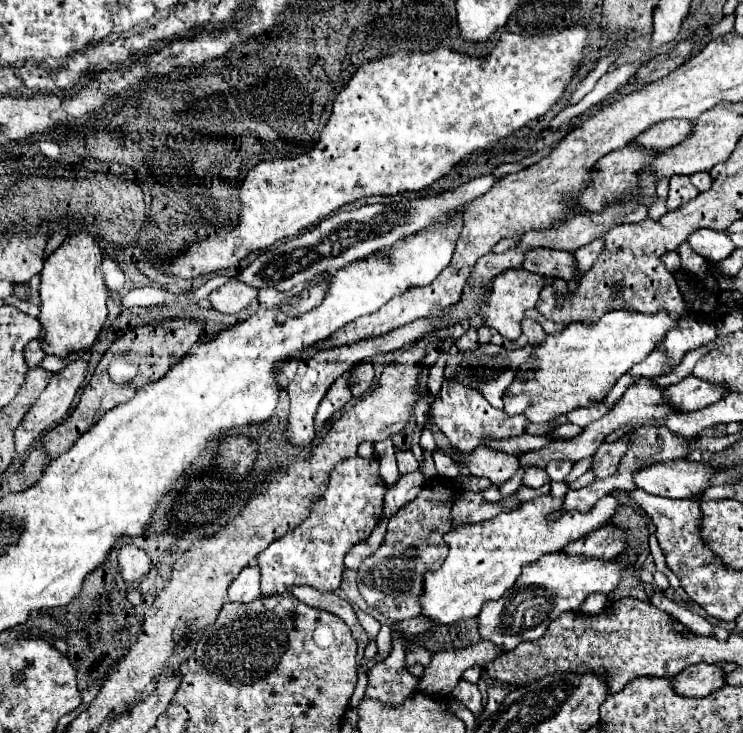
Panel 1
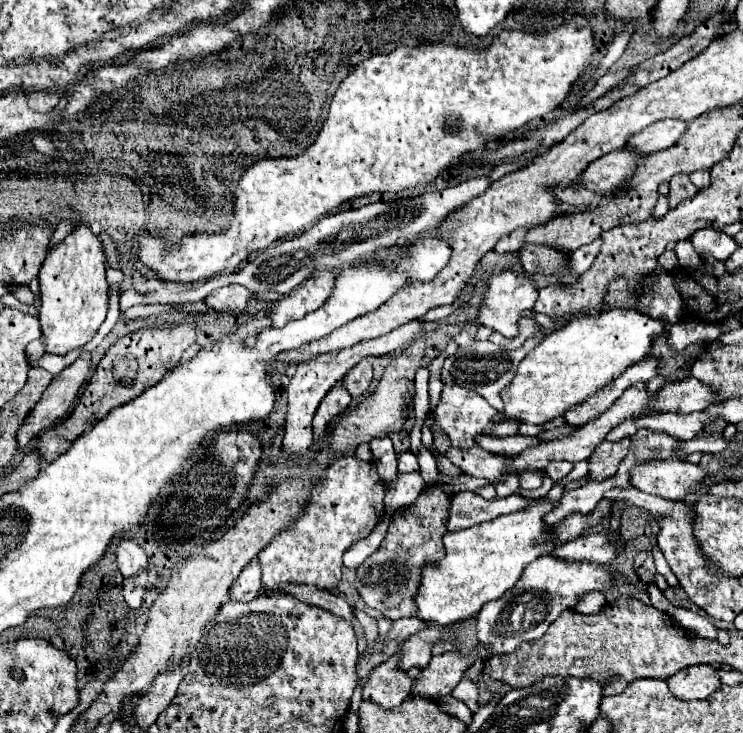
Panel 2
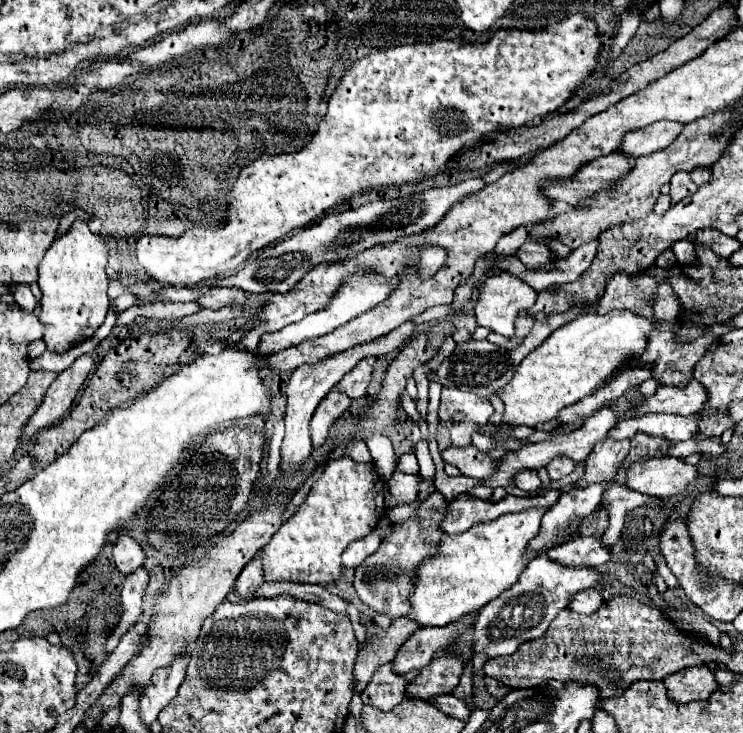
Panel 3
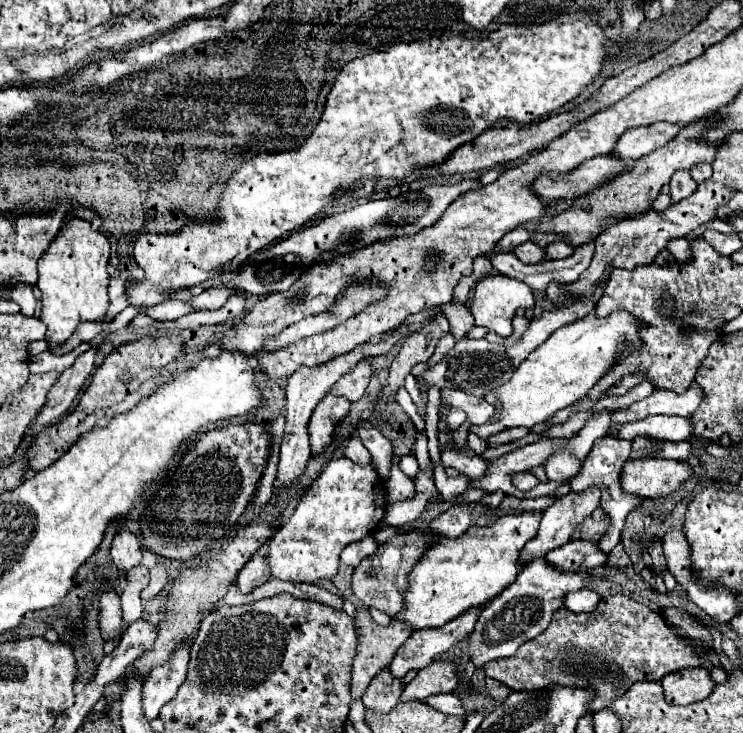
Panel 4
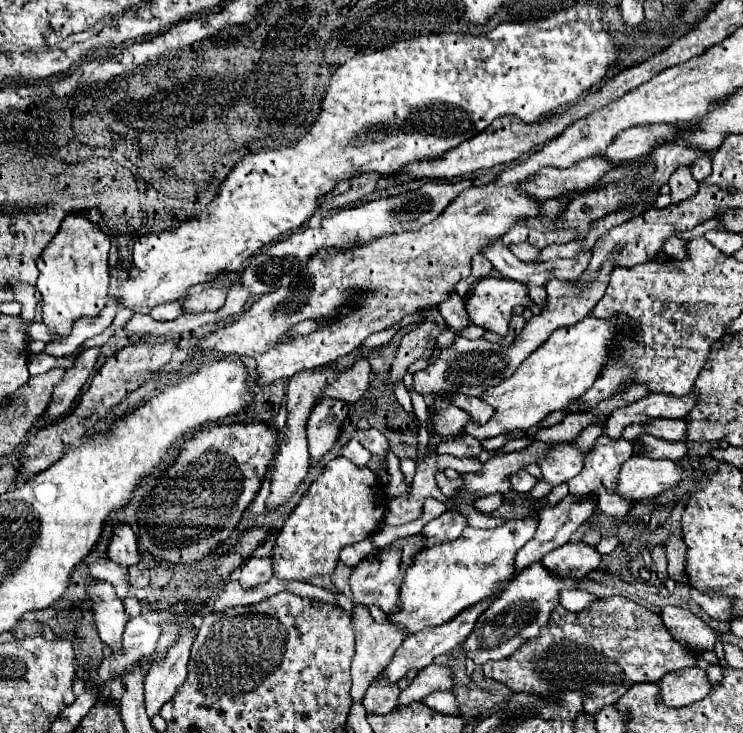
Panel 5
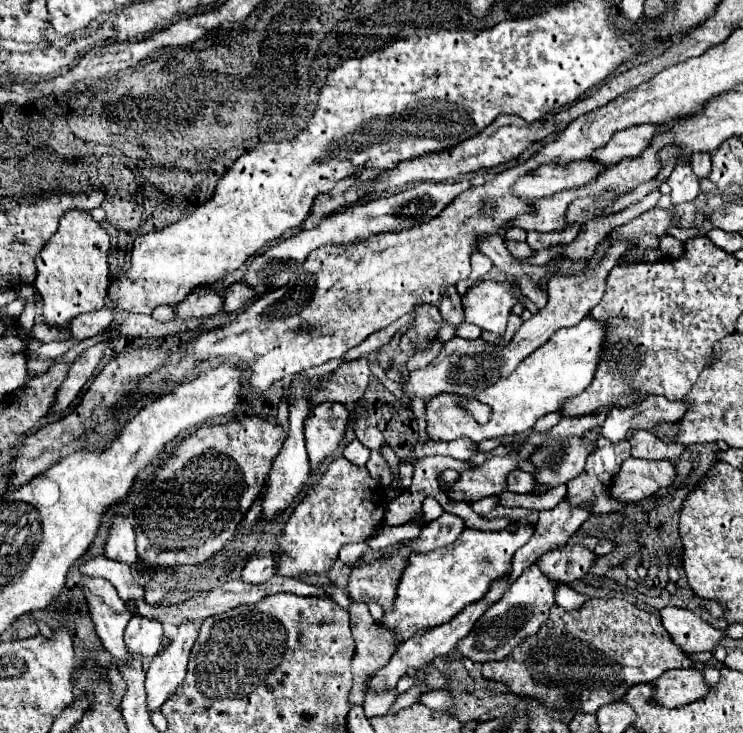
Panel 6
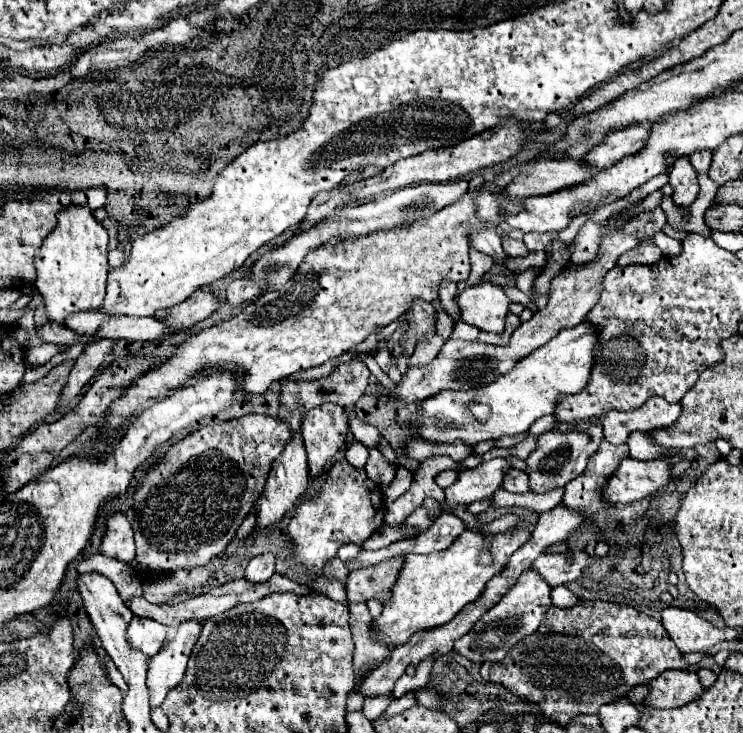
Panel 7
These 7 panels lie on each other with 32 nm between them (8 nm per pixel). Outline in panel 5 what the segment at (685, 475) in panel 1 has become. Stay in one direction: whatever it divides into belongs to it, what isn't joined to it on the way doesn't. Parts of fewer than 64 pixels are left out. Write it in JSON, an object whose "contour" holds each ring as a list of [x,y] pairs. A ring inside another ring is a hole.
{"contour":[[[632,456],[622,464],[618,476],[618,492],[632,500],[654,498],[676,488],[684,474],[684,468],[674,460]]]}

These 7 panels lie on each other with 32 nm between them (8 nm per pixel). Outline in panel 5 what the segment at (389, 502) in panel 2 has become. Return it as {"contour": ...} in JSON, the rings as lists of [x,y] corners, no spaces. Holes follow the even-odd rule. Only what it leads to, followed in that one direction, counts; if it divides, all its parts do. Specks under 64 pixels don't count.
{"contour":[[[390,452],[388,454],[388,474],[390,474],[390,482],[386,486],[388,490],[388,498],[394,500],[394,498],[400,498],[400,496],[406,496],[412,492],[412,484],[406,482],[404,474],[400,472],[400,460]]]}

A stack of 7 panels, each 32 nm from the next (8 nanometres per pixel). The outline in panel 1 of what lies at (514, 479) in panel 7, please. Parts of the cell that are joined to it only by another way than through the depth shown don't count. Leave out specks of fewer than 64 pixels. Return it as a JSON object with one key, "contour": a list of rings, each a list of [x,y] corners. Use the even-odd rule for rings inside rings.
{"contour":[[[528,468],[524,474],[524,480],[522,480],[522,484],[530,486],[530,488],[540,488],[546,482],[550,482],[550,476],[544,468]]]}

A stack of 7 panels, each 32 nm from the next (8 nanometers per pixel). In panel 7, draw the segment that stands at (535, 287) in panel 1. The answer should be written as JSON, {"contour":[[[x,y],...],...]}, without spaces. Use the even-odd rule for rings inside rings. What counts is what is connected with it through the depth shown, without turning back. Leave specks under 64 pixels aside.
{"contour":[[[480,282],[476,286],[466,288],[458,296],[458,304],[462,320],[466,324],[502,334],[512,300],[508,298],[502,286],[494,282]]]}

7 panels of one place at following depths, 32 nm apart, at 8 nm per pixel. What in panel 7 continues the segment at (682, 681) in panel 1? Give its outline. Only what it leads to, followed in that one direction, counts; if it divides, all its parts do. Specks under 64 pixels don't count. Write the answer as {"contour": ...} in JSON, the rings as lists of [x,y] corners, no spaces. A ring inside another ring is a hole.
{"contour":[[[666,670],[652,682],[648,682],[648,702],[652,708],[678,708],[704,694],[698,672],[688,670]]]}

